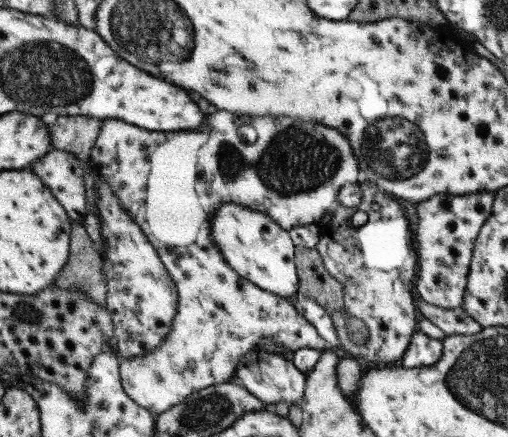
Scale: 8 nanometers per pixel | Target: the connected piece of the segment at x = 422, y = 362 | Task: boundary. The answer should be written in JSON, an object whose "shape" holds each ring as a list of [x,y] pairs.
{"shape":[[[414,333],[409,345],[401,357],[401,366],[404,369],[428,366],[440,359],[442,343],[440,340],[430,339],[423,333]]]}

